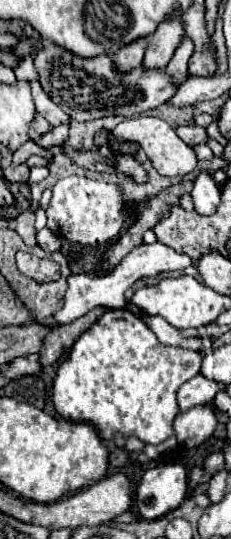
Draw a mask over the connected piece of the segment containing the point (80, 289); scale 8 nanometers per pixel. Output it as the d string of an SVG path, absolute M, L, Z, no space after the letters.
M155 242L155 244L141 244L129 252L109 274L105 276L87 276L87 274L71 274L67 278L67 292L65 292L65 306L55 314L55 322L59 324L69 324L81 316L85 316L89 310L97 306L105 306L109 310L125 308L125 290L131 288L137 280L141 278L155 278L155 274L161 272L173 272L173 270L183 270L191 264L189 256L173 252L173 248L165 248L165 244Z

